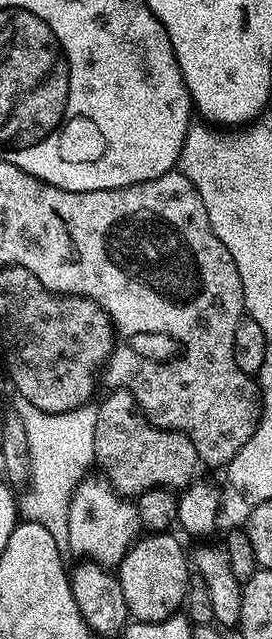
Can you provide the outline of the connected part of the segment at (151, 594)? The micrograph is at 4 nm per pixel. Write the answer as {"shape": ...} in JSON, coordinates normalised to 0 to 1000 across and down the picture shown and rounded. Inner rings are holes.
{"shape":[[[537,836],[493,847],[493,856],[449,876],[426,890],[441,917],[456,923],[456,942],[471,942],[471,955],[496,972],[529,975],[585,975],[643,962],[673,950],[684,937],[684,917],[706,900],[691,881],[691,864],[669,859],[669,851],[629,836]]]}

